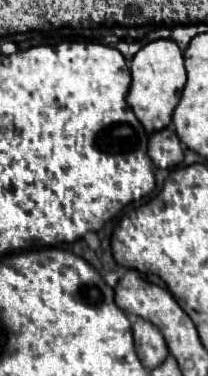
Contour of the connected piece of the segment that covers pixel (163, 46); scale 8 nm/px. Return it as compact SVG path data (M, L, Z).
M157 39L149 45L145 45L133 59L131 59L131 89L127 95L127 103L131 105L133 113L141 121L147 133L157 133L159 129L165 129L173 119L175 111L175 99L181 95L187 73L183 63L183 53L171 39Z

